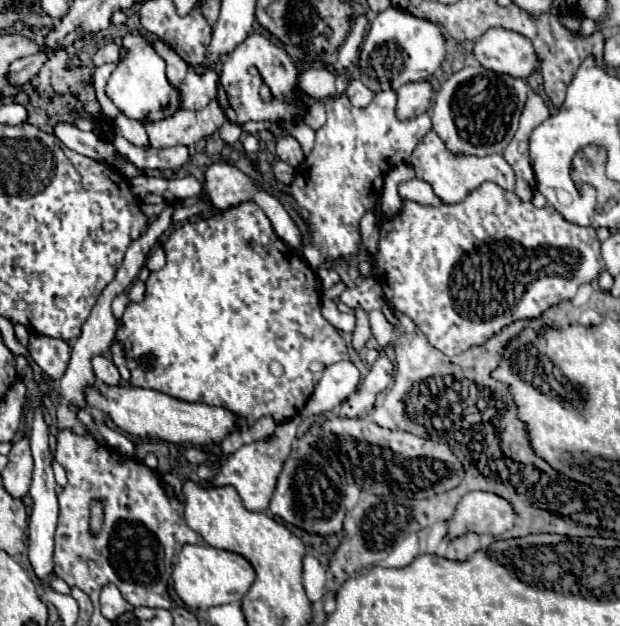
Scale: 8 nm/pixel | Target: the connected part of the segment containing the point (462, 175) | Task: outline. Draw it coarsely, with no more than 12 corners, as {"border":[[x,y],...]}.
{"border":[[434,131],[412,153],[416,177],[444,203],[484,181],[514,189],[502,155],[450,153]]}

